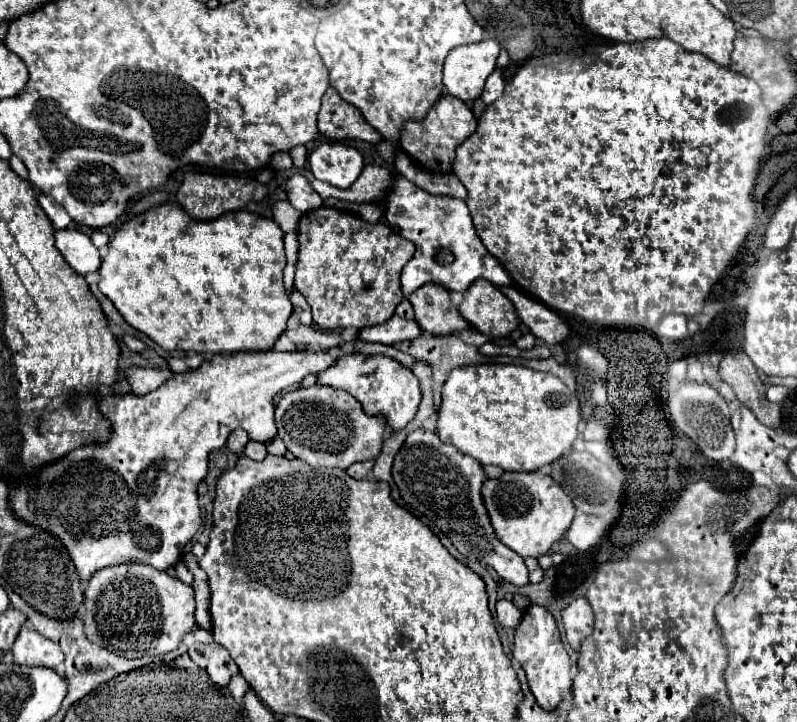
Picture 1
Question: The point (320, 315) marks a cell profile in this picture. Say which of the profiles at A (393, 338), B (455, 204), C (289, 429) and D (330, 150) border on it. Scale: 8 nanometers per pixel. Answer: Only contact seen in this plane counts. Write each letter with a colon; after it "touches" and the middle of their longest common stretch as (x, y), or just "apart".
A: touches (378, 323)
B: touches (411, 256)
C: apart
D: apart

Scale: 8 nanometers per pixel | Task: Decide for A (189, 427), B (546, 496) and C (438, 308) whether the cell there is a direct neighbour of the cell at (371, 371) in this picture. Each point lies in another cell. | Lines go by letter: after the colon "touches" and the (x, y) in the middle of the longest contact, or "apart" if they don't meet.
A: touches (327, 367)
B: apart
C: apart

